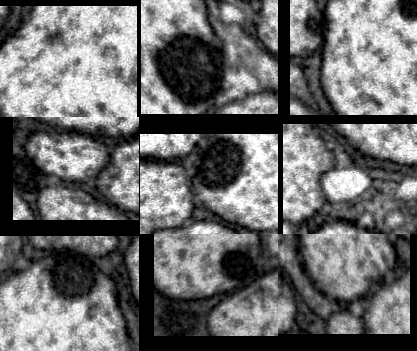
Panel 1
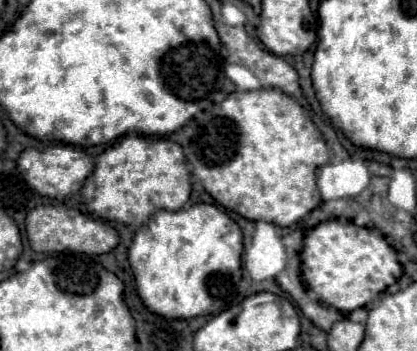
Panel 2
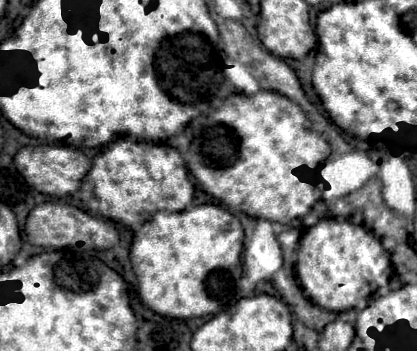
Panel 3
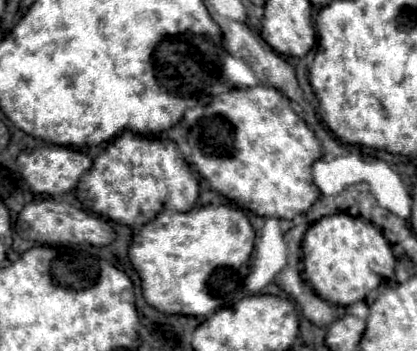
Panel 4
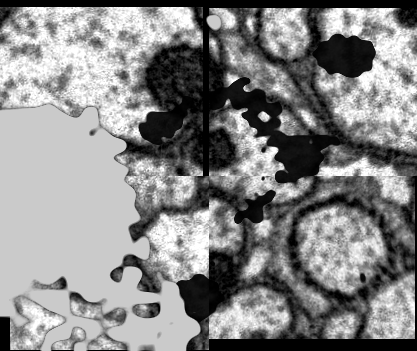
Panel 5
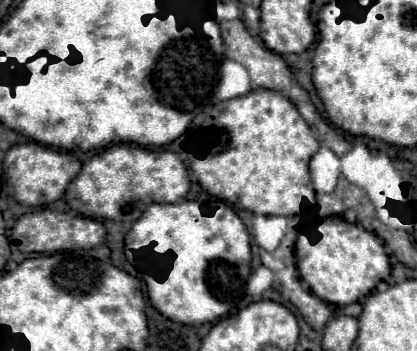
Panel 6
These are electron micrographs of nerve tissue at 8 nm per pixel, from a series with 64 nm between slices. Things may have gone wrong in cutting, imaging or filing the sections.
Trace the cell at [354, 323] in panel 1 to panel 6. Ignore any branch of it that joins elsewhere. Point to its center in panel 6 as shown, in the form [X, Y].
[339, 336]

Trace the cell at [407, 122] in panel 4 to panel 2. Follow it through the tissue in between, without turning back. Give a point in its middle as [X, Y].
[395, 61]

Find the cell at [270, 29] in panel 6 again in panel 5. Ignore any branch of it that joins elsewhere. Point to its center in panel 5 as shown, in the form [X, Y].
[284, 33]

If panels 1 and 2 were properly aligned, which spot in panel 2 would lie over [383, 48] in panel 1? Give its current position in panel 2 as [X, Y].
[380, 47]

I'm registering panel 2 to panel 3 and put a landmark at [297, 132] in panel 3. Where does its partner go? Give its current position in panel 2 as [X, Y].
[294, 130]

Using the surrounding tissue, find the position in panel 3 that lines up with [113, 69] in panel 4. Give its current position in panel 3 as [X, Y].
[112, 69]

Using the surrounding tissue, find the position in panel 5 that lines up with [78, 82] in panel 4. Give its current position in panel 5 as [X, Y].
[67, 89]

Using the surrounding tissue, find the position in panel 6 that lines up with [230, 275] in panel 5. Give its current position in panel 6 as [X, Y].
[237, 288]

